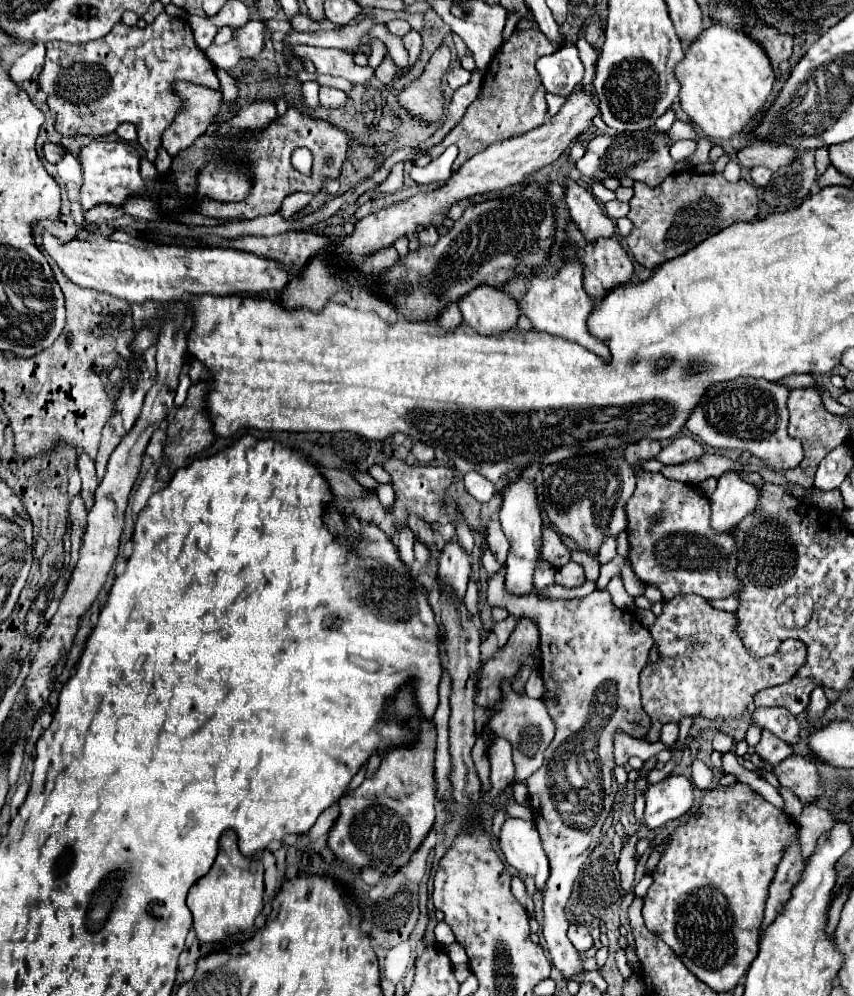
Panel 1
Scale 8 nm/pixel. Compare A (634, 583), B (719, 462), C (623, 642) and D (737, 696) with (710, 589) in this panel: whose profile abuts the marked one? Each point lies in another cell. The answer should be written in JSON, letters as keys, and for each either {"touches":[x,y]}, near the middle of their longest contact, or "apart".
{"A":{"touches":[635,572]},"B":{"touches":[677,480]},"C":"apart","D":{"touches":[688,594]}}

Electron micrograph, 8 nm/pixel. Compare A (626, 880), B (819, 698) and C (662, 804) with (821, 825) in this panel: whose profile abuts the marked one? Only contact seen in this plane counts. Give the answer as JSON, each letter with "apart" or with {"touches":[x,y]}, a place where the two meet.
{"A":"apart","B":"apart","C":"apart"}

